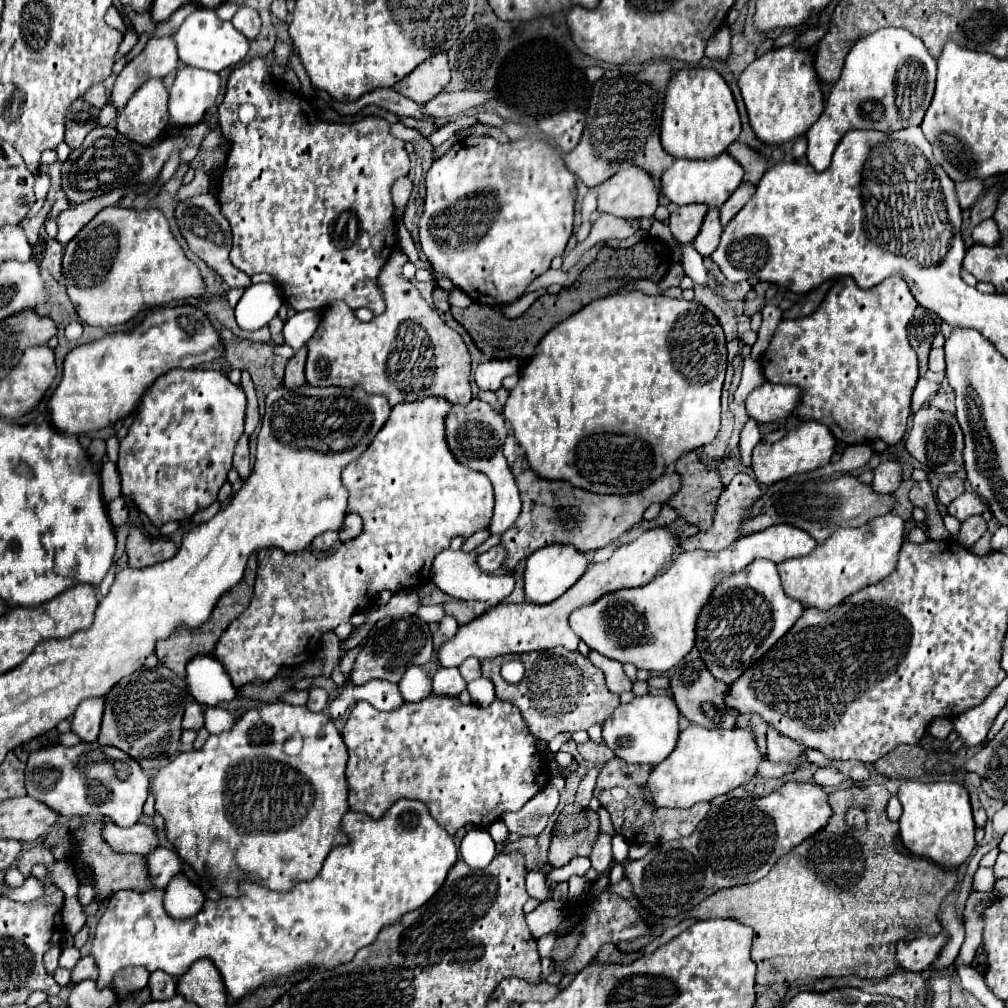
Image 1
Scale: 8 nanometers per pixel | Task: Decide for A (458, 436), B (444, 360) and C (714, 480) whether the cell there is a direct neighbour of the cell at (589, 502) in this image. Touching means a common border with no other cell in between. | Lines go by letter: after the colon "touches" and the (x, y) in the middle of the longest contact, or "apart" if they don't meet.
A: touches (521, 505)
B: apart
C: touches (679, 486)

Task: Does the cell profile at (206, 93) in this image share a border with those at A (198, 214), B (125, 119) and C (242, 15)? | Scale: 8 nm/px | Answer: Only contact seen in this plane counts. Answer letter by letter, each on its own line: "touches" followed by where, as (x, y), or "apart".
A: apart
B: touches (167, 107)
C: apart

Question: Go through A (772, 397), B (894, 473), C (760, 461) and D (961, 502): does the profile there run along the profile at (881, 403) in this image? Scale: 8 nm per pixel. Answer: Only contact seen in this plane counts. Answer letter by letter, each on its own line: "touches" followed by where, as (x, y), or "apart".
A: touches (789, 384)
B: apart
C: touches (823, 424)
D: apart

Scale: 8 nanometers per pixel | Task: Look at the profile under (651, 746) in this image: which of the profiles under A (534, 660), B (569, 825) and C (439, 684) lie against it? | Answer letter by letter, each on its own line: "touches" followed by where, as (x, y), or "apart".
A: touches (610, 715)
B: apart
C: apart

